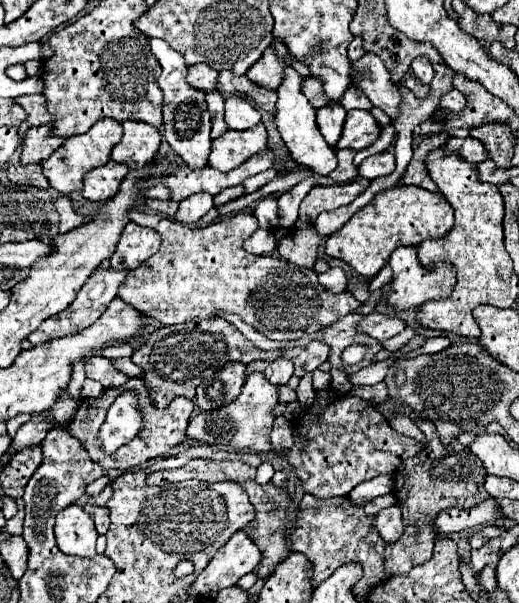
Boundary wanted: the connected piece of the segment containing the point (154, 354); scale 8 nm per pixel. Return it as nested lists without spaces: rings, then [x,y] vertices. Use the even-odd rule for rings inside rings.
[[[207,318],[207,320],[193,320],[187,324],[177,326],[163,326],[147,336],[147,340],[133,352],[131,360],[141,366],[141,380],[145,382],[151,402],[155,408],[165,408],[175,396],[191,398],[195,396],[195,388],[201,380],[211,378],[225,362],[239,360],[239,362],[253,362],[253,360],[267,360],[275,358],[275,352],[257,350],[233,324],[225,322],[223,318]]]

